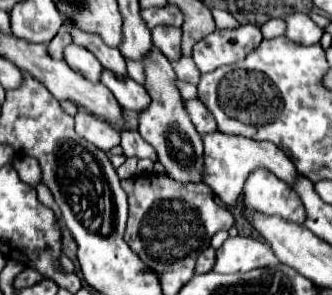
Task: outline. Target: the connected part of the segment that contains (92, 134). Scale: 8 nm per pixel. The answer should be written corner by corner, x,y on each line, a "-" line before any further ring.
78,109
74,117
76,117
76,133
86,141
90,141
92,145
96,145
98,149
108,153
112,147
120,145
120,133
112,125
106,125
102,119
94,117
90,111

